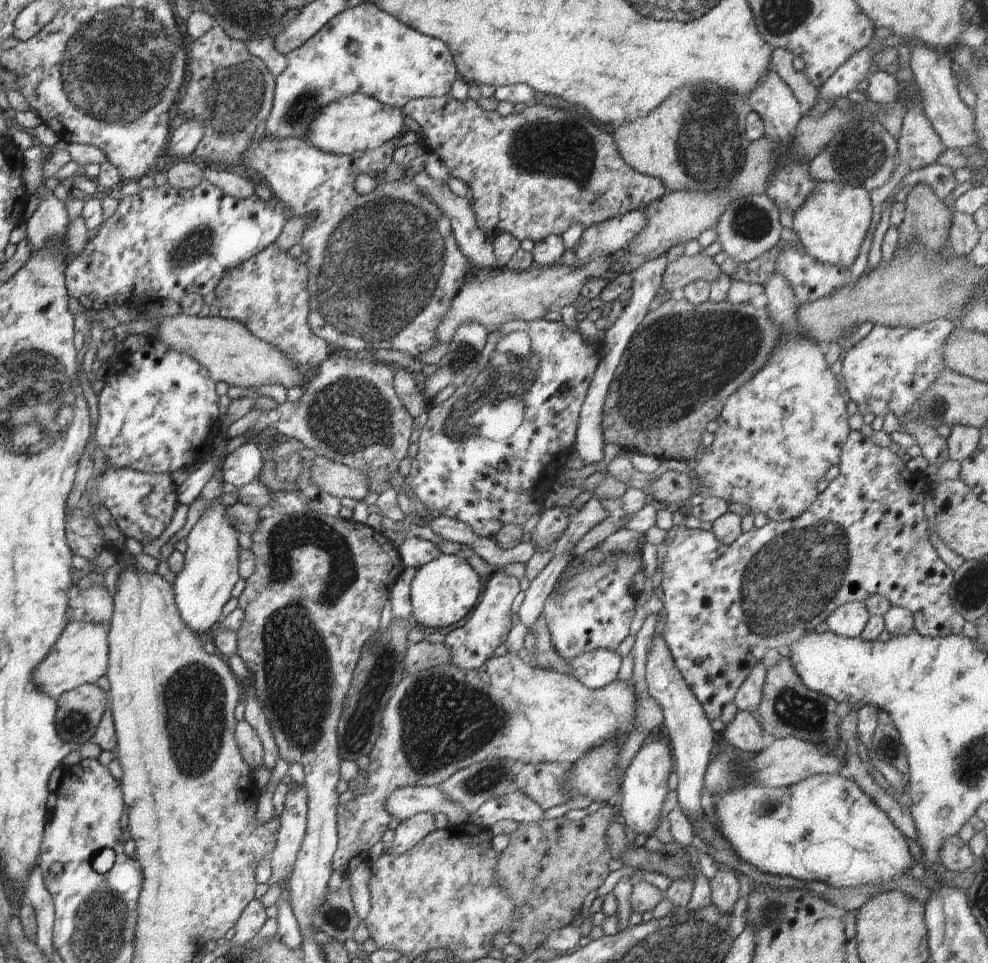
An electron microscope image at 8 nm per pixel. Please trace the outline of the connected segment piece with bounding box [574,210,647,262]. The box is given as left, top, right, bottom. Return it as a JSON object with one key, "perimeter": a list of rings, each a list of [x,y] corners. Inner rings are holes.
{"perimeter":[[[638,210],[589,226],[574,247],[575,256],[583,262],[596,253],[611,255],[625,249],[646,223],[644,213]]]}

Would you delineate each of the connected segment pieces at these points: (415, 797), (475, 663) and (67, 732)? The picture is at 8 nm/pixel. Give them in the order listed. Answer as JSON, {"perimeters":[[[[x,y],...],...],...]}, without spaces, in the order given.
{"perimeters":[[[[435,786],[394,789],[385,802],[385,809],[401,821],[423,812],[429,812],[432,816],[442,812],[452,825],[466,823],[469,817],[460,805],[448,796],[445,797]]],[[[492,570],[492,578],[486,584],[482,600],[472,610],[464,626],[447,634],[444,644],[451,650],[452,665],[460,670],[479,669],[488,660],[512,630],[512,602],[520,592],[519,580],[504,570]]],[[[97,684],[80,685],[56,699],[55,727],[59,737],[70,744],[91,741],[110,696]]]]}

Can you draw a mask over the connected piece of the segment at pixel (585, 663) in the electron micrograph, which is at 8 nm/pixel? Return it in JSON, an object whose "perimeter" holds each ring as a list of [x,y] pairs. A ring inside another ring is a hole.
{"perimeter":[[[596,649],[568,661],[574,677],[589,689],[596,690],[617,680],[621,656],[616,651]]]}

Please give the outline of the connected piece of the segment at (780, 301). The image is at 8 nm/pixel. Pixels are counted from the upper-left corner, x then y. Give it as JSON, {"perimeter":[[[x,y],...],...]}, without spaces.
{"perimeter":[[[772,275],[765,284],[765,295],[767,298],[767,304],[765,306],[766,312],[770,317],[770,320],[781,327],[781,335],[779,341],[771,352],[771,355],[767,358],[765,365],[752,377],[748,379],[748,382],[741,384],[724,403],[720,418],[718,421],[718,430],[714,433],[713,443],[704,446],[703,458],[692,464],[695,471],[695,483],[702,484],[701,488],[695,488],[695,490],[704,498],[710,496],[716,496],[718,498],[724,498],[729,504],[736,503],[744,505],[749,510],[750,514],[755,515],[758,512],[766,514],[770,521],[782,521],[784,518],[795,519],[801,514],[804,514],[811,508],[811,504],[816,500],[818,496],[818,482],[825,480],[826,472],[832,468],[832,466],[838,466],[843,449],[844,443],[851,433],[851,428],[848,426],[848,412],[846,411],[846,396],[839,390],[839,383],[836,381],[835,374],[830,371],[831,365],[825,359],[825,348],[821,347],[816,341],[813,341],[810,337],[807,337],[797,319],[797,298],[793,288],[788,284],[781,275]]]}

